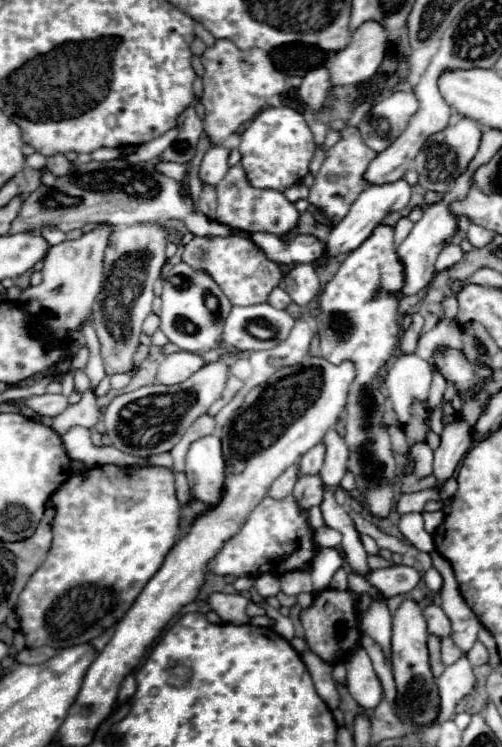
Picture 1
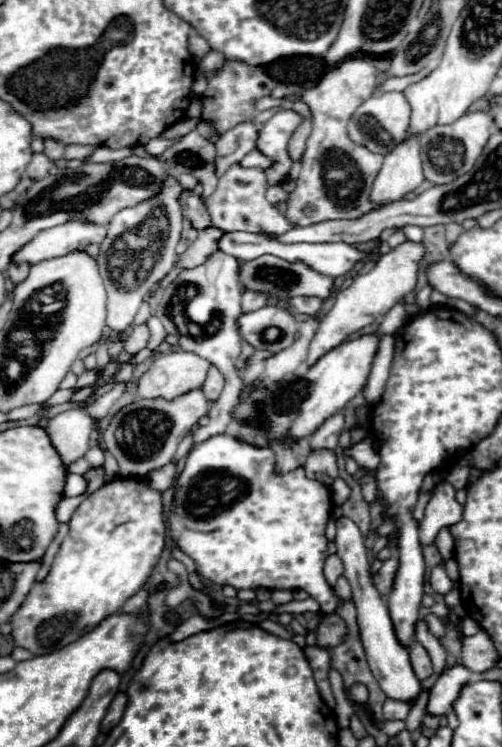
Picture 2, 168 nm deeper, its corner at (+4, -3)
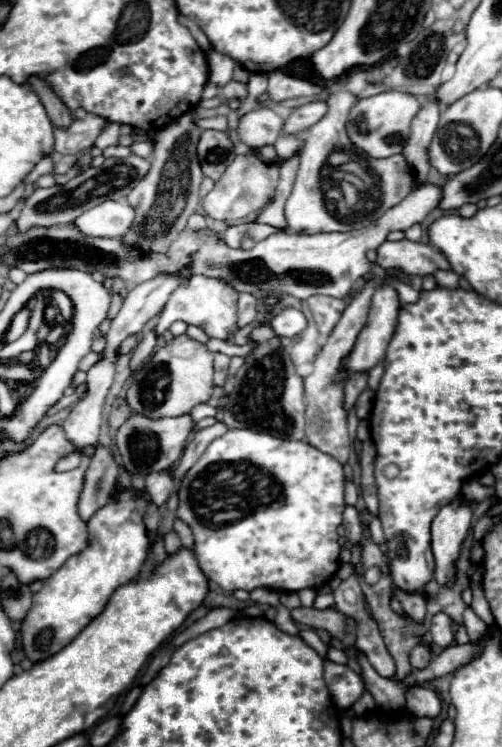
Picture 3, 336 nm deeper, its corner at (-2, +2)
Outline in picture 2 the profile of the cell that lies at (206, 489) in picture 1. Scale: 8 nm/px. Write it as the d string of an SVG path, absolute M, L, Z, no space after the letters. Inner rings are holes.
M213 435L189 451L175 487L173 511L181 523L171 519L171 537L185 555L199 561L195 563L197 573L207 581L235 589L303 589L321 605L323 613L335 611L337 595L323 577L323 565L329 555L325 525L331 513L331 495L319 481L307 479L303 467L287 475L275 475L275 455L269 447L249 447L235 437Z

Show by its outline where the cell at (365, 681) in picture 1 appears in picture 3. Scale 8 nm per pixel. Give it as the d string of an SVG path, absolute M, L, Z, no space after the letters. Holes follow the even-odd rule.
M328 659L324 660L323 679L333 702L343 710L351 708L365 692L365 684L357 672L353 672L349 666L335 664Z

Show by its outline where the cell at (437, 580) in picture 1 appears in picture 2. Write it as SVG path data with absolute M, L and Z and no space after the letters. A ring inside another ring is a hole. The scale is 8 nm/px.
M443 565L433 567L431 577L429 577L429 583L431 583L431 589L433 589L435 593L441 593L441 595L445 595L445 593L455 585L455 583L447 577L447 573L445 573Z

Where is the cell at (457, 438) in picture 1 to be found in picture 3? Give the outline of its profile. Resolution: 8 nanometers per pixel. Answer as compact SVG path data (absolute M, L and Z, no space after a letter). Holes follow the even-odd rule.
M457 498L451 506L443 506L431 526L433 554L435 554L435 580L439 586L453 586L457 572L455 562L461 552L461 544L471 528L471 504L465 498Z

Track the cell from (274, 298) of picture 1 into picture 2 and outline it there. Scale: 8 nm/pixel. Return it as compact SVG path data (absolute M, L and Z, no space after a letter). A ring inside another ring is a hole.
M245 291L243 293L243 301L241 301L241 309L243 311L255 311L261 309L263 305L267 305L271 297L267 293L259 293L259 291Z

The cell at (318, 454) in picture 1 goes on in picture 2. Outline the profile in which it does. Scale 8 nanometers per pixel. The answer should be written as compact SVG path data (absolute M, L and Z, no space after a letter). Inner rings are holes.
M341 413L329 417L311 437L309 437L309 445L313 451L317 449L329 449L329 451L335 451L337 449L337 439L339 439L339 433L343 431L345 427L345 419Z

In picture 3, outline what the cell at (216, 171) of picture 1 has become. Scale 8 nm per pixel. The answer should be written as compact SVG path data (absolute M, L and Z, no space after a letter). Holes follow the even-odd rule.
M269 106L255 108L247 112L239 126L237 126L237 136L243 144L251 148L259 148L265 144L273 144L283 128L283 118L273 112Z

